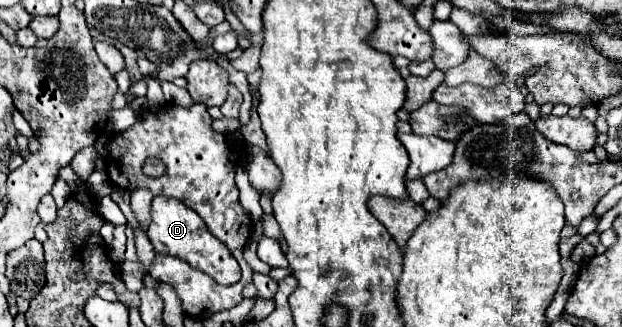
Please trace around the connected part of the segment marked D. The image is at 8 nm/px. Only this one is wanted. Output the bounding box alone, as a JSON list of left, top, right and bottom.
[148,196,240,284]

